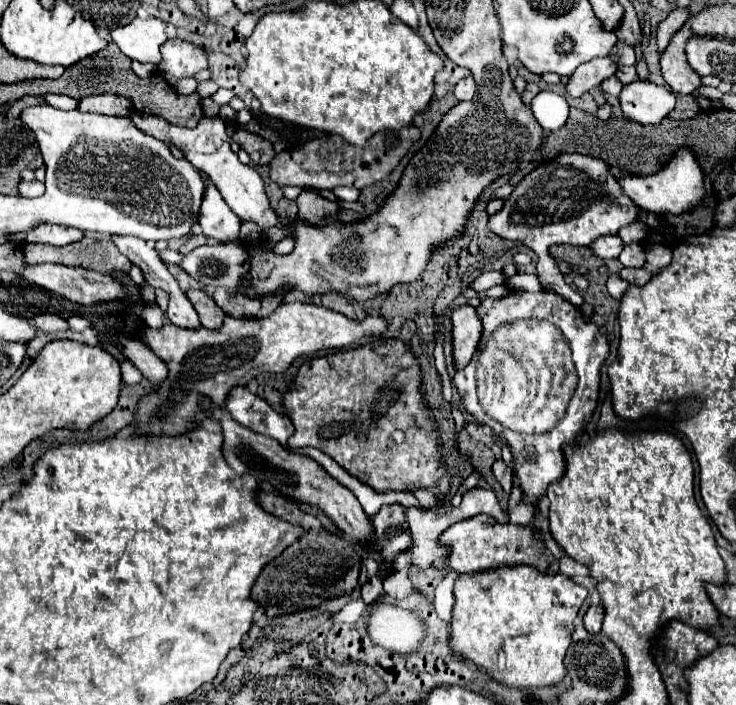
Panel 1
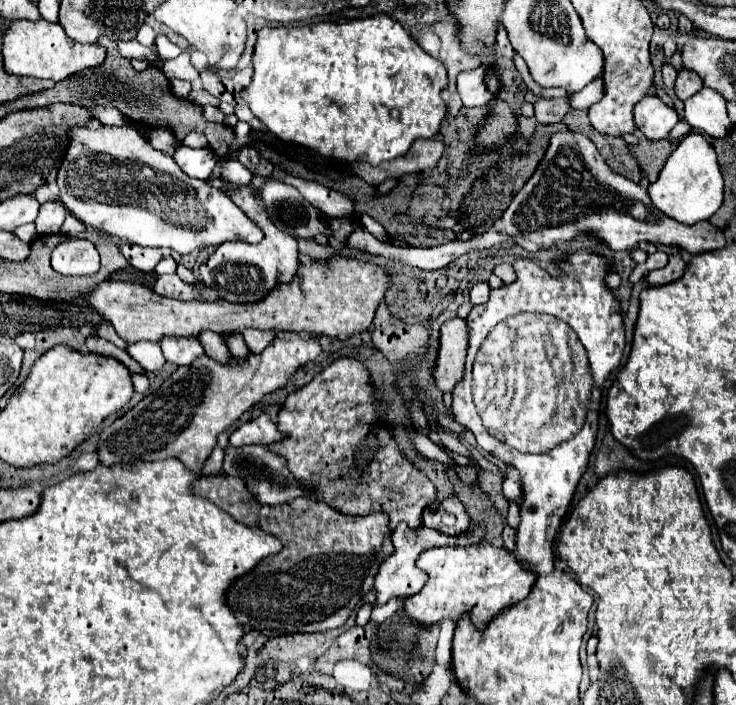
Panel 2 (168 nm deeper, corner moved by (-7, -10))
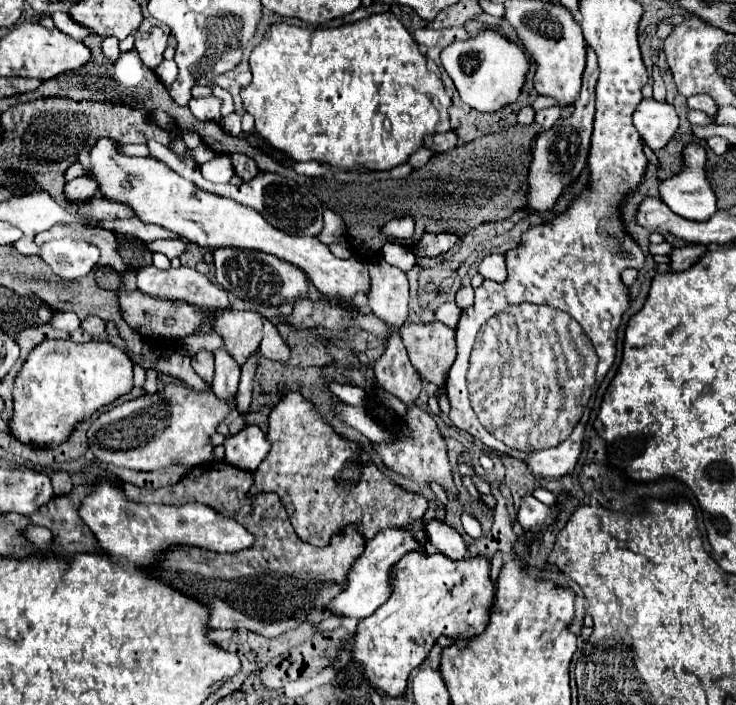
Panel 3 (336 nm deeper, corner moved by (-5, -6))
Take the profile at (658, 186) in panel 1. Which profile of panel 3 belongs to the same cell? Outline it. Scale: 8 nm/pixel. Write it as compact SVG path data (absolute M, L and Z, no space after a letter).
M694 142L686 144L684 150L682 150L680 170L672 178L660 182L658 192L660 192L662 202L674 214L678 214L686 220L698 220L698 222L708 220L716 212L716 196L710 188L710 180L706 180L706 150L700 144L694 144Z

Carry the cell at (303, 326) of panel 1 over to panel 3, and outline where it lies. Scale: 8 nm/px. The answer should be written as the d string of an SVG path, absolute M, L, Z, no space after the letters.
M198 352L192 358L192 368L210 386L208 390L198 392L184 382L168 382L156 394L144 394L108 412L102 412L88 428L88 444L94 456L104 464L144 472L160 470L170 464L190 470L204 462L216 460L210 436L216 432L216 426L224 422L232 410L236 410L236 400L232 398L224 402L214 396L214 358L210 358L210 352Z

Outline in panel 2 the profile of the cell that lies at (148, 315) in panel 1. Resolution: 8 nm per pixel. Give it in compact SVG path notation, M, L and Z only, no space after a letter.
M162 340L160 342L164 358L176 366L190 366L198 356L204 354L200 340Z

